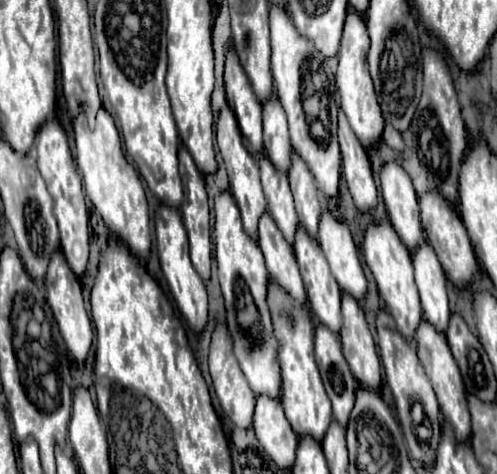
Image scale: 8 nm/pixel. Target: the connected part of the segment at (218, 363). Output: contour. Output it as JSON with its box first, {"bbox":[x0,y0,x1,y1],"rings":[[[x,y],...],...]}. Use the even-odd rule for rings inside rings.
{"bbox":[209,324,255,428],"rings":[[[219,324],[211,338],[211,352],[209,352],[209,373],[213,378],[213,388],[219,398],[219,404],[225,412],[225,416],[237,426],[237,428],[249,428],[253,410],[255,410],[255,394],[251,394],[251,388],[247,386],[247,380],[243,378],[243,372],[239,370],[239,362],[235,362],[235,356],[231,354],[231,338],[227,338],[227,326]]]}

